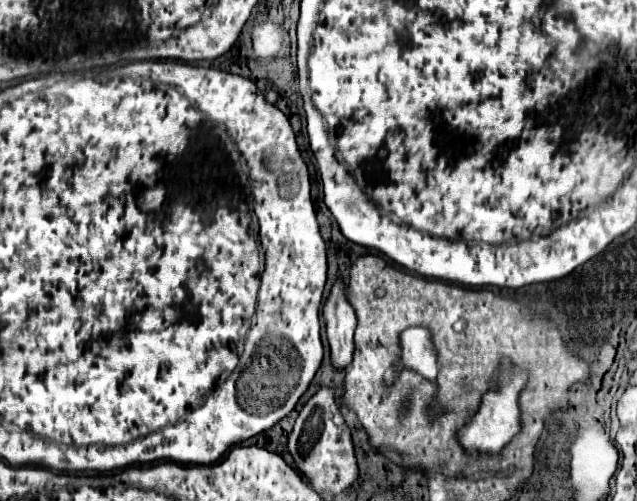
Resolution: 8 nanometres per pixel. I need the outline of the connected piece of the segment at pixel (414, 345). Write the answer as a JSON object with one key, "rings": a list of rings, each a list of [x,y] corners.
{"rings":[[[408,328],[402,332],[402,368],[412,368],[428,380],[436,380],[438,360],[430,340],[430,330]]]}

